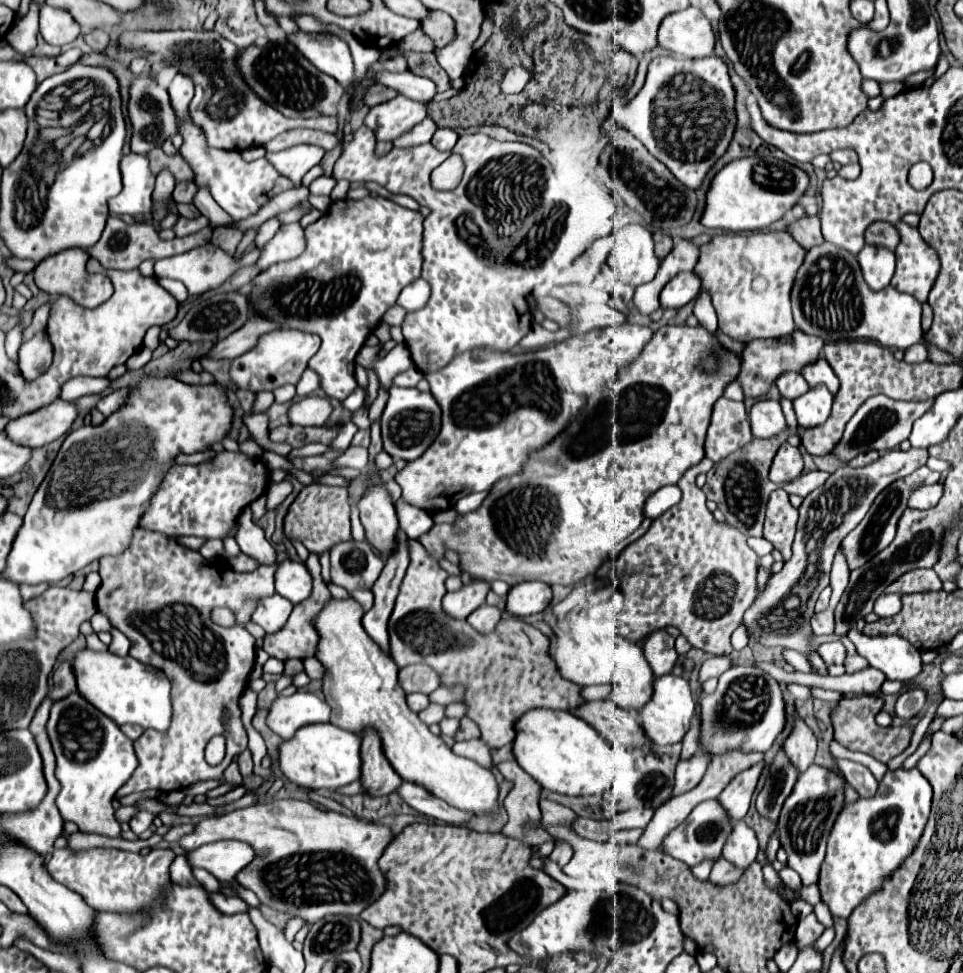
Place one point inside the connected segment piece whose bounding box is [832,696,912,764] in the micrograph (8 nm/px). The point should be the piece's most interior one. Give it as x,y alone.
854,726

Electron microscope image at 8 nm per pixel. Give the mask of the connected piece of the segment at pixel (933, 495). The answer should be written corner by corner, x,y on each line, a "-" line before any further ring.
938,482
938,484
932,484
928,488
918,488
912,496
910,496
910,502
908,506
910,508
934,508
938,502
940,502
940,492
944,492
944,484

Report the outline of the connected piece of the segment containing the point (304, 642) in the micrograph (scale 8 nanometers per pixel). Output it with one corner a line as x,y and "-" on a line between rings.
314,576
314,592
312,592
312,596
292,608
292,614
288,616
286,624
278,632
268,634
264,638
264,650
268,652
268,656
278,658
278,660
290,660
290,658
304,660
304,658
316,656
320,634
318,634
318,630
314,626
314,618
320,614
320,610
324,608
324,604
328,604
328,600
332,600
332,594
330,594
328,586
322,582
320,576

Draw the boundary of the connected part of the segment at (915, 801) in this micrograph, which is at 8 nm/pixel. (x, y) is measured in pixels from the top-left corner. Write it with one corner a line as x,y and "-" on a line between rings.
918,768
888,770
874,798
860,798
856,804
844,806
830,832
818,880
822,902
834,916
848,918
914,852
928,822
930,806
932,786

